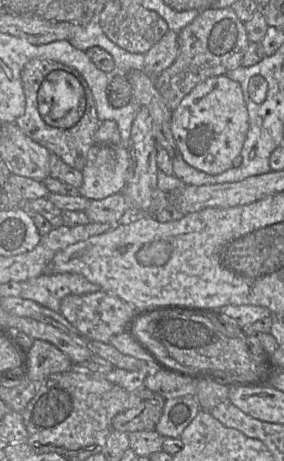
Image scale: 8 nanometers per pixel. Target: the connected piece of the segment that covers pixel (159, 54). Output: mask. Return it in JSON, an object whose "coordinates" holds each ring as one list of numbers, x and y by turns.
{"coordinates":[[168,32,145,54,145,70,143,72,156,77,175,61,179,50,178,32]]}

